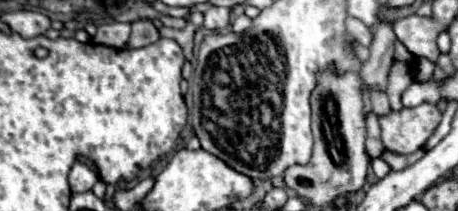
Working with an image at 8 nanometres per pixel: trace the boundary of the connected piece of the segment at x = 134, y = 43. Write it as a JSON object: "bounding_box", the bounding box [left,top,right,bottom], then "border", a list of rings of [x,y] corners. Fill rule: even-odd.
{"bounding_box":[126,20,160,48],"border":[[[138,20],[138,22],[132,22],[132,34],[126,48],[142,48],[156,42],[158,38],[160,38],[160,32],[150,20]]]}

